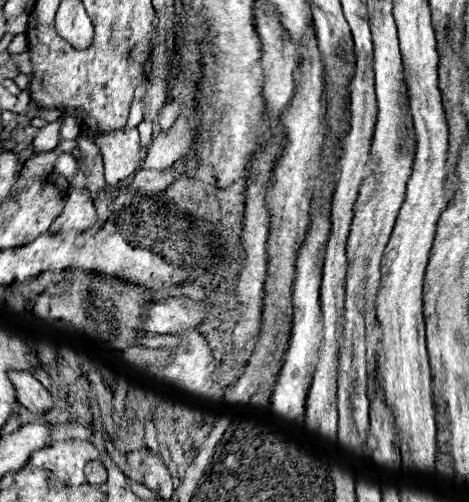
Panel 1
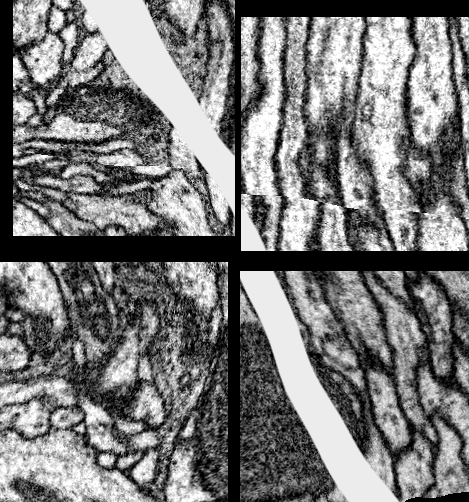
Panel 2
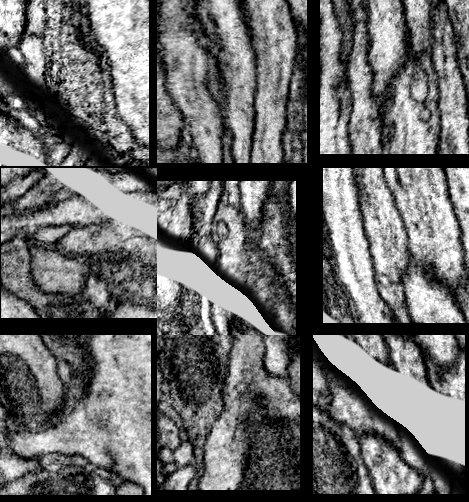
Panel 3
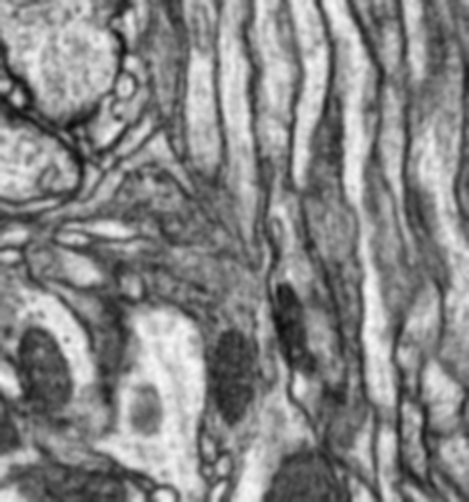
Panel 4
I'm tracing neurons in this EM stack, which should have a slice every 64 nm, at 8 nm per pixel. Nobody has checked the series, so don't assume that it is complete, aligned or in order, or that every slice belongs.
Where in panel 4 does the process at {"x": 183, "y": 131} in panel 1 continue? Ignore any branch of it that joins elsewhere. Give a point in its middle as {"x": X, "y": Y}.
{"x": 129, "y": 145}

